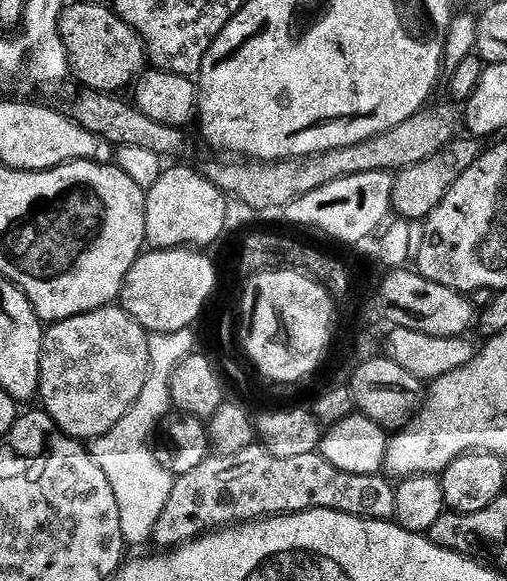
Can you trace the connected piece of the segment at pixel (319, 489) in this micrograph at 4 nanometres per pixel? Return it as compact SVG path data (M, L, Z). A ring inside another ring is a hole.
M254 446L234 456L213 454L203 462L203 466L191 470L191 474L183 474L174 479L171 498L167 500L163 514L159 516L152 543L158 544L161 550L172 550L226 526L271 516L289 516L293 512L310 512L316 508L335 510L364 520L392 521L395 514L395 487L383 477L381 474L347 474L347 470L331 466L331 462L327 462L320 451L295 458L275 458L275 454L271 454L266 448Z

